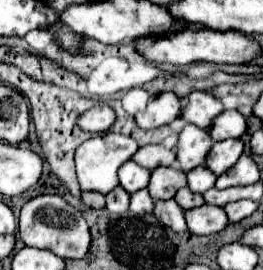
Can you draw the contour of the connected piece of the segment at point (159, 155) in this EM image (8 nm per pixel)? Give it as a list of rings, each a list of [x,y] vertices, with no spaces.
[[[153,144],[153,146],[143,146],[139,148],[133,156],[133,162],[145,166],[147,170],[153,170],[157,166],[175,166],[175,152],[167,150],[161,144]]]

